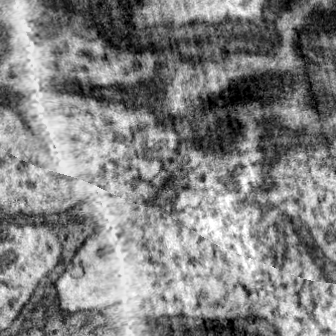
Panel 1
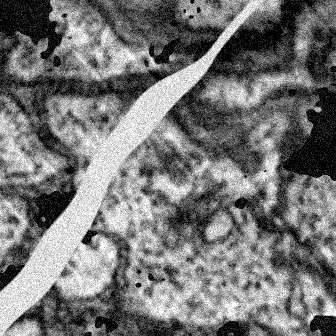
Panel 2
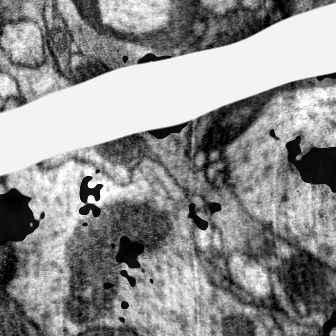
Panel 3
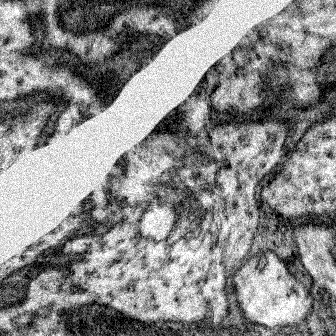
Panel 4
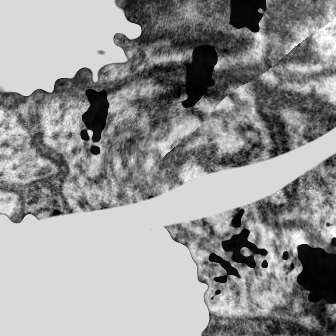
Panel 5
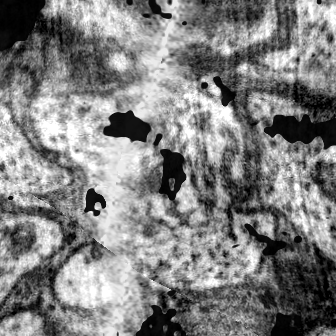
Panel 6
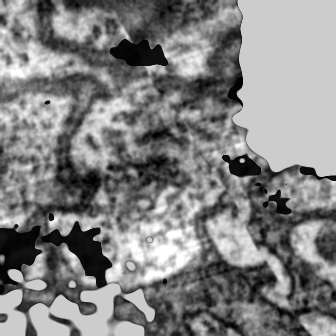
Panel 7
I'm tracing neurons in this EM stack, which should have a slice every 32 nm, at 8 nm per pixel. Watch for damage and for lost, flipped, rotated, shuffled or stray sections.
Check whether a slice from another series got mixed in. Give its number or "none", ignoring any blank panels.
3

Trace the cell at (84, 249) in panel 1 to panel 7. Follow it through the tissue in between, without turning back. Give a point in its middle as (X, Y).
(243, 243)

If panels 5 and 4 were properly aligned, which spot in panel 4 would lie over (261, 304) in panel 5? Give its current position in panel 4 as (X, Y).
(106, 291)

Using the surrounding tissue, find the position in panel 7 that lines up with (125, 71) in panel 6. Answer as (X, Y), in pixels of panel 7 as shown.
(208, 85)

